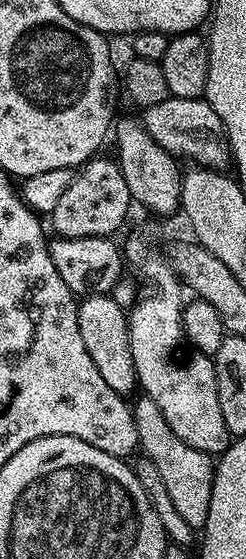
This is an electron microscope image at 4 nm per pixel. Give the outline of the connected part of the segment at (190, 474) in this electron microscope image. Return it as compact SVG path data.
M141 396L137 403L135 401L132 403L131 409L140 453L149 458L151 464L155 464L155 468L159 468L159 476L163 476L163 485L167 488L171 501L175 503L179 516L183 516L183 520L187 520L187 524L195 528L204 527L211 508L214 459L208 454L199 452L199 448L191 448L187 440L179 440L171 424L167 424L163 412L159 412L159 404L155 404L155 400Z

